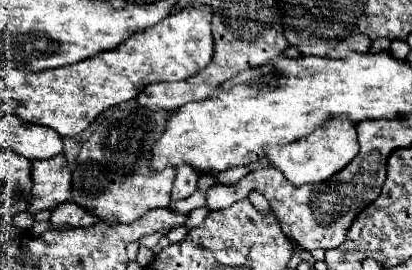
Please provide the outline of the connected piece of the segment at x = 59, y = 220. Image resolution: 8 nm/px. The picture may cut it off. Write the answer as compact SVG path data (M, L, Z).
M63 202L59 204L55 210L51 210L51 218L49 224L53 230L59 230L63 226L75 226L75 228L87 228L93 226L97 222L97 218L93 214L89 214L87 210L73 206L71 202Z

